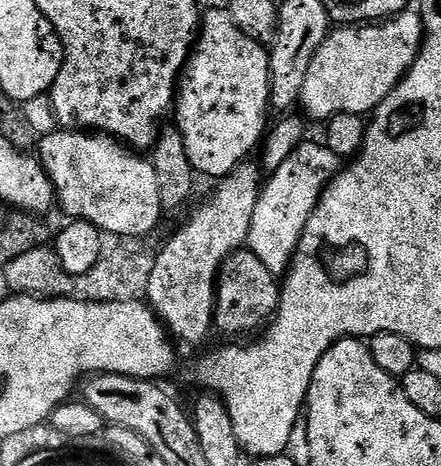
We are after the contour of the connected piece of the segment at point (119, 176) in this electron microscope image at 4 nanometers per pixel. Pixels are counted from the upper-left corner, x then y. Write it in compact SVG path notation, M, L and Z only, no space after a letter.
M53 131L43 134L38 141L38 160L45 173L52 180L55 200L61 205L69 218L88 221L103 234L126 235L127 237L147 238L147 233L156 229L162 218L158 178L147 156L133 151L123 141L109 137L99 131Z

